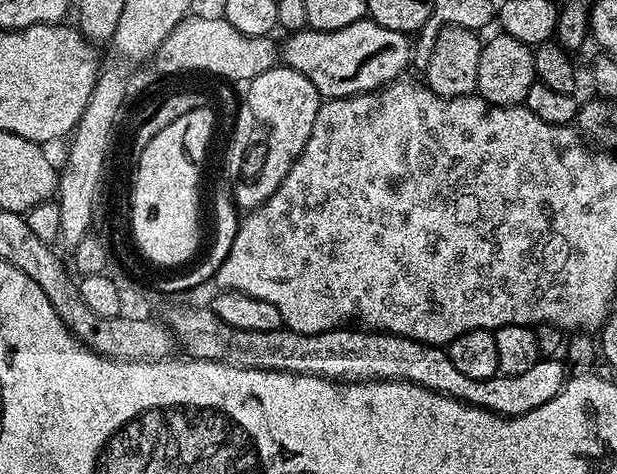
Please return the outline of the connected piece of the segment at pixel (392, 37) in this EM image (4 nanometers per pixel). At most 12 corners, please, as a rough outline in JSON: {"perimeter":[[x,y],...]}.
{"perimeter":[[370,18],[282,38],[329,100],[394,84],[412,41]]}

